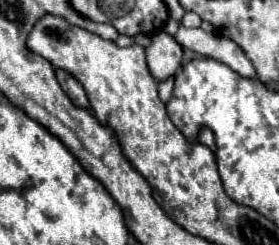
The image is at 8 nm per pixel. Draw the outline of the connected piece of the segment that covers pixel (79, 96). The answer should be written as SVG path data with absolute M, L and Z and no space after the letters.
M55 70L55 74L57 74L57 80L59 80L59 84L61 84L61 88L67 92L67 96L73 100L73 104L75 106L81 106L81 108L89 108L89 100L87 100L87 94L85 94L85 90L83 90L83 86L69 74L69 72L65 72L65 70Z

